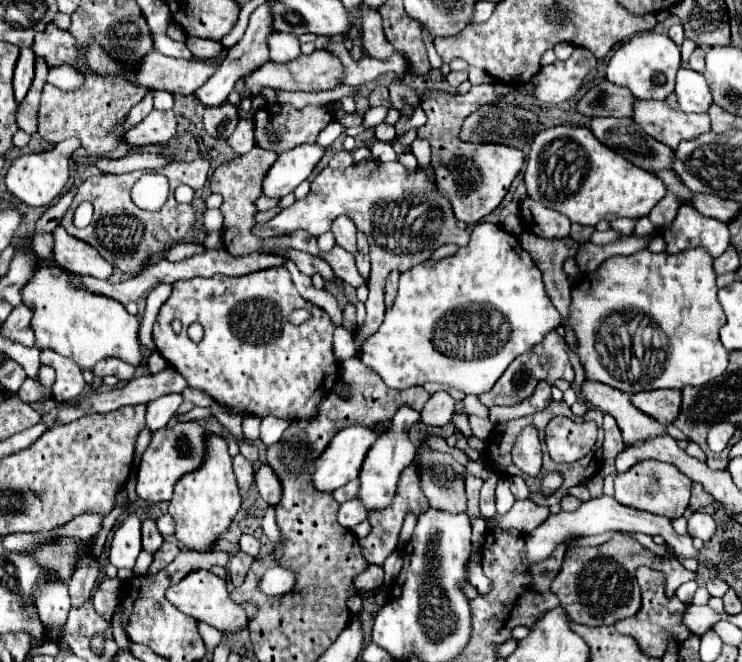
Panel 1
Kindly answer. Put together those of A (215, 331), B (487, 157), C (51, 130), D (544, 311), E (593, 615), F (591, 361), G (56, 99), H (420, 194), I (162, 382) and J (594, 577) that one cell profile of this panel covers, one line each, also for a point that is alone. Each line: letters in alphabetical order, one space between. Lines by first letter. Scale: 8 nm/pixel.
A
B
C G
D
E J
F
H
I

